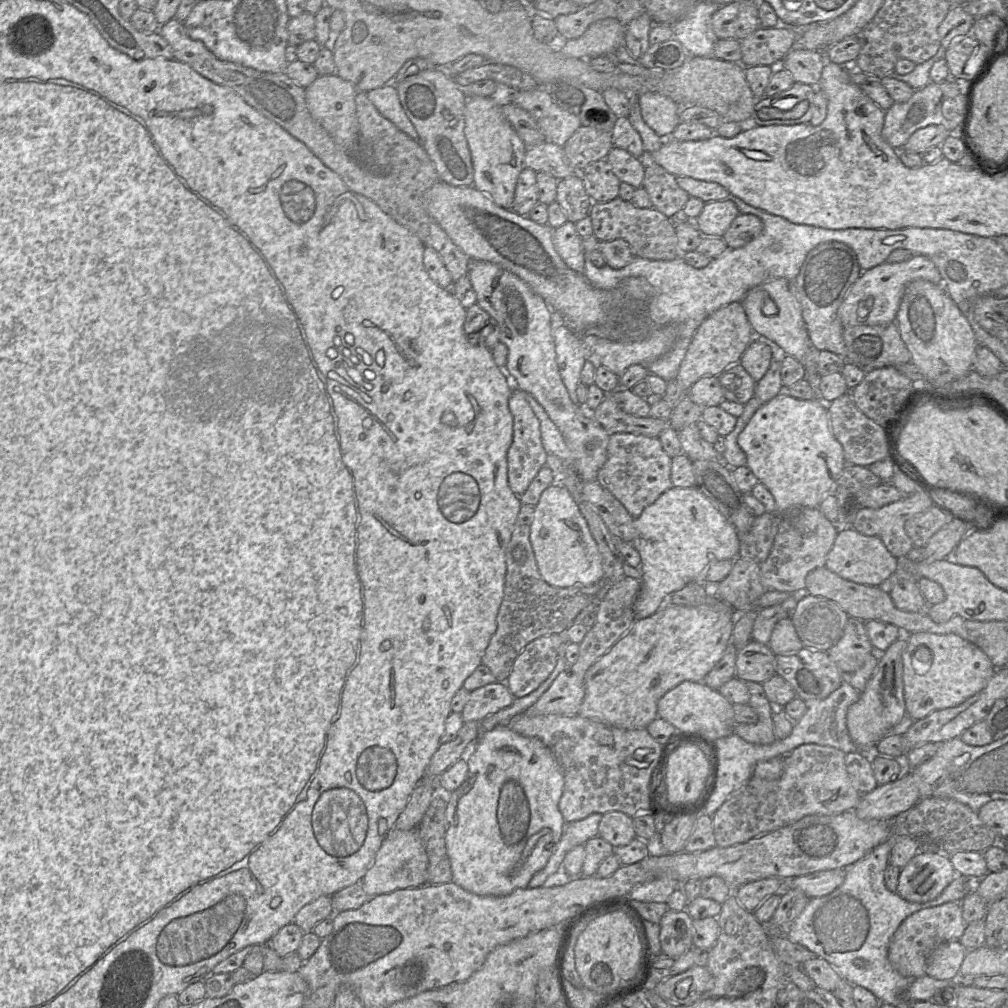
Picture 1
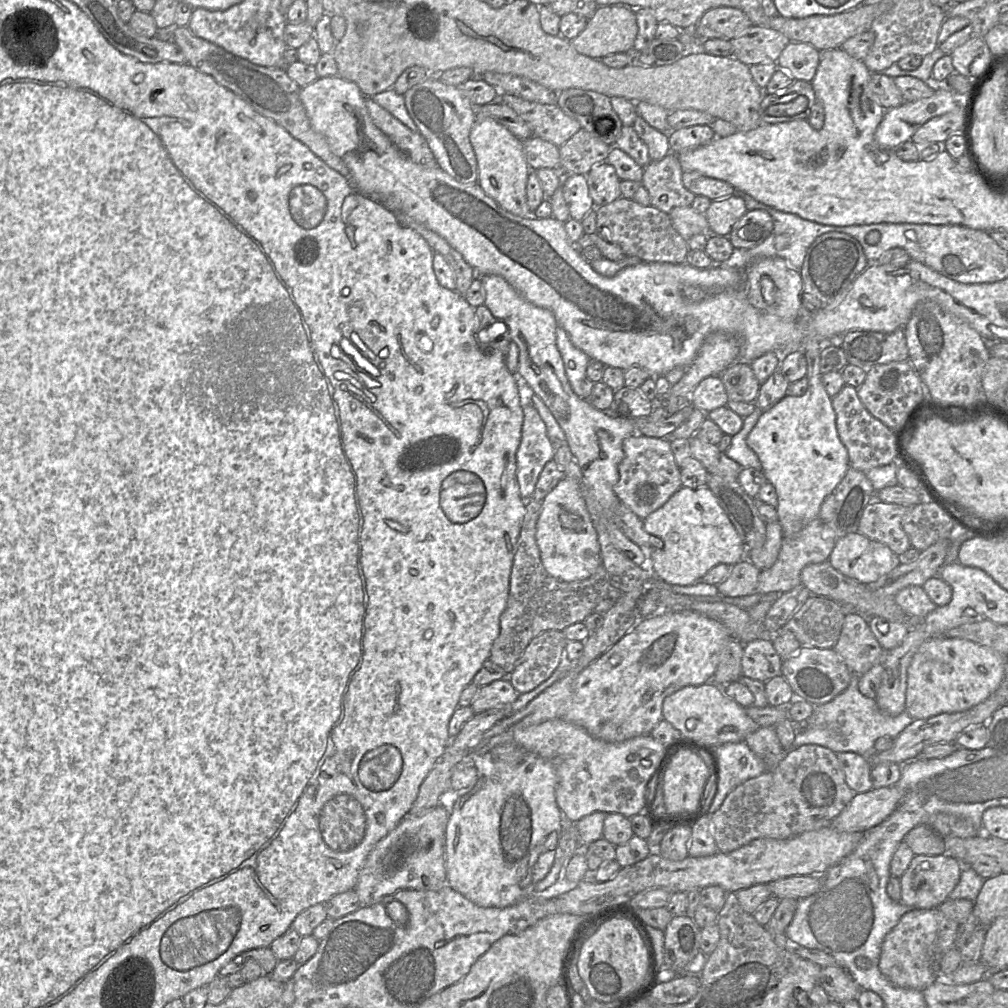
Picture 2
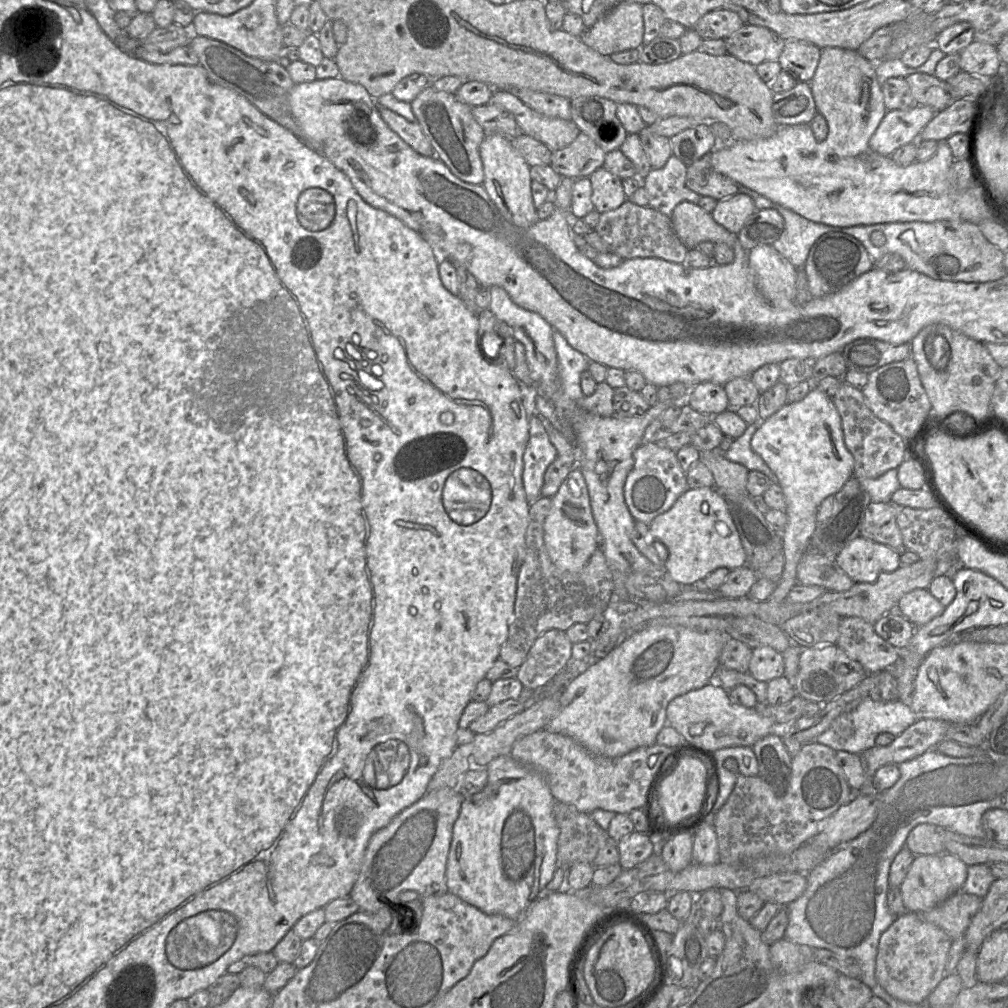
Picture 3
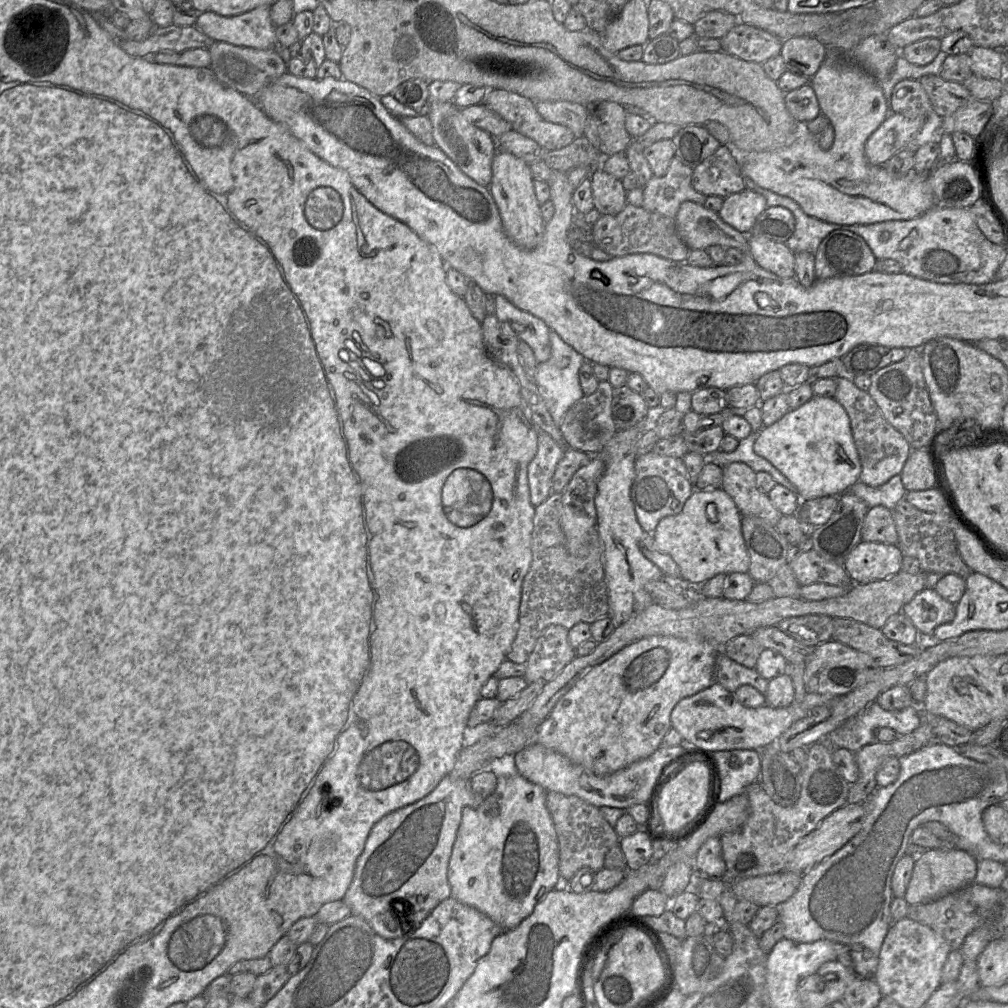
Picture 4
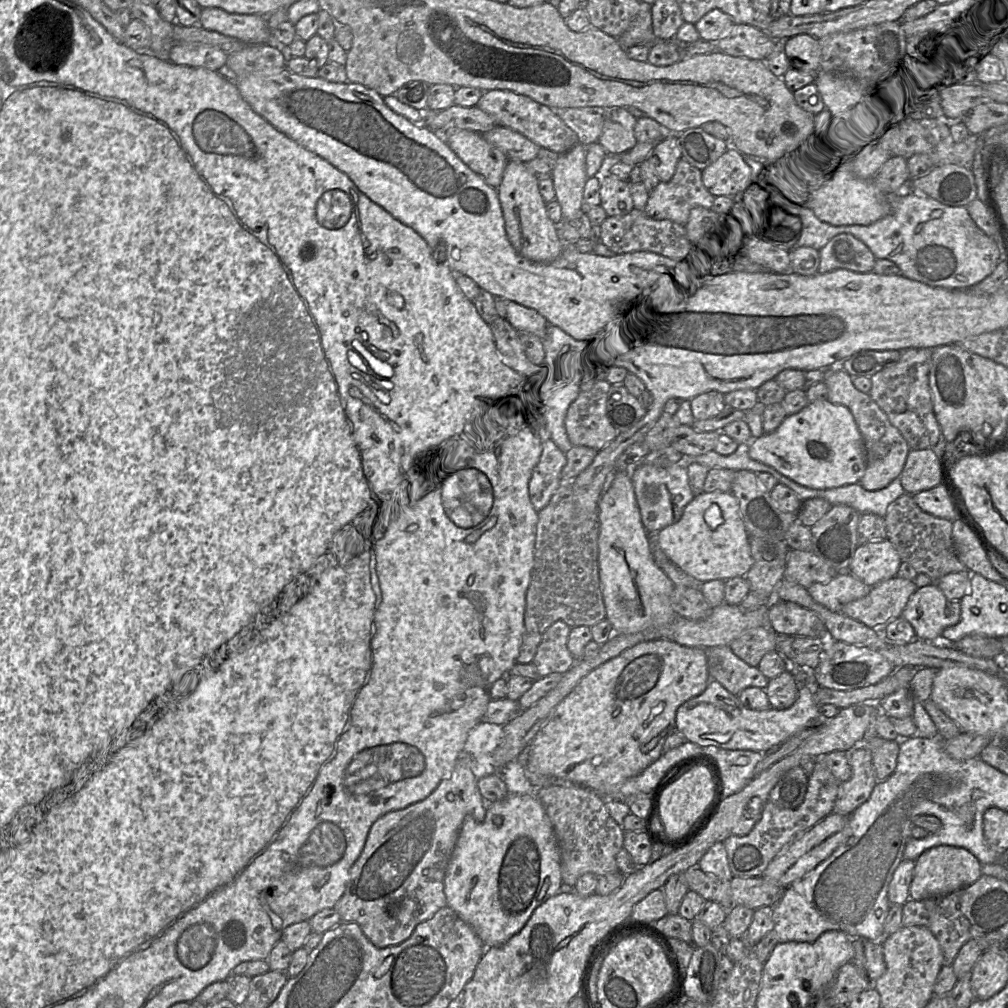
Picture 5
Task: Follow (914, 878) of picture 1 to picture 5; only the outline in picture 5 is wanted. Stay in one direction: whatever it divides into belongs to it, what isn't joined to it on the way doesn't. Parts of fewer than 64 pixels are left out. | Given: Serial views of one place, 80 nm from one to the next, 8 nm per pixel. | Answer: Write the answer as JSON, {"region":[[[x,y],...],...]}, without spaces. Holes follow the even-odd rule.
{"region":[[[937,846],[928,849],[915,860],[909,899],[919,901],[941,897],[969,886],[982,876],[981,867],[977,858],[964,848]]]}

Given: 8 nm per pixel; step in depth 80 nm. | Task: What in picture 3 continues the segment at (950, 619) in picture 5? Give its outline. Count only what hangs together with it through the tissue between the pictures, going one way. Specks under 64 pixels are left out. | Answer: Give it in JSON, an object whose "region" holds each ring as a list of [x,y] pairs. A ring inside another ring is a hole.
{"region":[[[914,589],[906,593],[900,598],[897,606],[902,615],[914,626],[928,623],[940,616],[946,608],[928,589]]]}

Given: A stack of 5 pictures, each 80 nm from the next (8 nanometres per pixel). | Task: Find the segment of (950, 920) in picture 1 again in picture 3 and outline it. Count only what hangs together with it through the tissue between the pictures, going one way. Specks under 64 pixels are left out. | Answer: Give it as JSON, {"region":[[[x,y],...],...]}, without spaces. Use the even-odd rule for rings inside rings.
{"region":[[[905,911],[896,916],[892,925],[881,935],[876,958],[876,979],[894,998],[915,1005],[926,1004],[934,989],[945,977],[945,966],[952,939],[941,928],[921,918],[918,913]]]}

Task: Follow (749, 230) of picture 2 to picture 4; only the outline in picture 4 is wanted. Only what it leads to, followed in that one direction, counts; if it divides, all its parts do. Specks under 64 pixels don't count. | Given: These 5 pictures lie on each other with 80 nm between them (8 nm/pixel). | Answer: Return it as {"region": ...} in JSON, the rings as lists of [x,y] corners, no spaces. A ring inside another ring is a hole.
{"region":[[[781,206],[765,209],[756,219],[748,237],[765,237],[787,242],[795,229],[795,218],[790,210]]]}

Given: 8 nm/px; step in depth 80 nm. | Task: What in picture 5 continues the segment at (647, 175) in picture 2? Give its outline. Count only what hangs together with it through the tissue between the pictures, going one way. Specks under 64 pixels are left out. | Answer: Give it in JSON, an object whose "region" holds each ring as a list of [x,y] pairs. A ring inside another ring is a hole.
{"region":[[[679,159],[676,164],[673,177],[667,182],[659,182],[649,193],[649,197],[643,211],[652,219],[671,220],[684,225],[689,217],[691,209],[695,207],[708,209],[713,196],[705,188],[702,182],[702,170],[692,166],[684,159]]]}

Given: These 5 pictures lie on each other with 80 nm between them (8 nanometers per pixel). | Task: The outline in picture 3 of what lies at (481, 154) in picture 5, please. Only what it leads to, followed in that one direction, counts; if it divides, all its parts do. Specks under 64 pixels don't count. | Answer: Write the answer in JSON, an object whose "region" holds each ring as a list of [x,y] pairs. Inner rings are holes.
{"region":[[[426,87],[411,103],[416,122],[434,149],[435,157],[457,178],[470,184],[483,184],[484,171],[480,145],[487,133],[475,120],[471,107],[459,101],[455,94]]]}

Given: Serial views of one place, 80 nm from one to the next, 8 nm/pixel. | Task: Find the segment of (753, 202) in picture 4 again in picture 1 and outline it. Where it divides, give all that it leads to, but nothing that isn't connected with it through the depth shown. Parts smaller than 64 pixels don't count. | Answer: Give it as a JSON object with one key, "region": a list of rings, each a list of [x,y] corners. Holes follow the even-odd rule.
{"region":[[[716,200],[706,202],[701,213],[693,221],[703,236],[722,237],[739,214],[732,200]]]}

